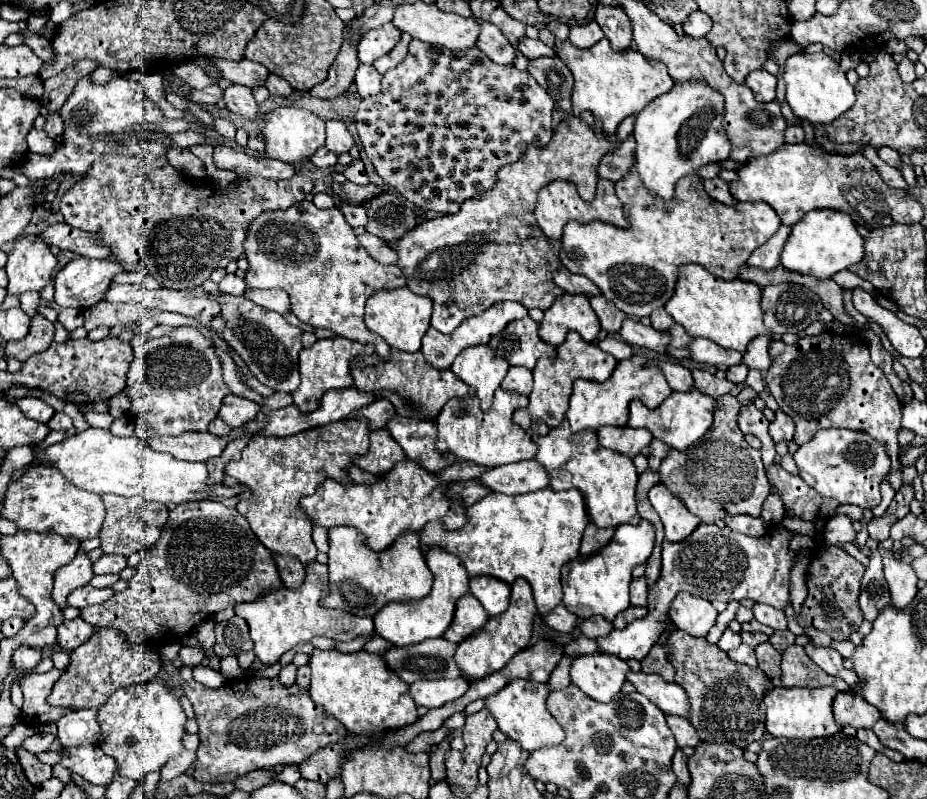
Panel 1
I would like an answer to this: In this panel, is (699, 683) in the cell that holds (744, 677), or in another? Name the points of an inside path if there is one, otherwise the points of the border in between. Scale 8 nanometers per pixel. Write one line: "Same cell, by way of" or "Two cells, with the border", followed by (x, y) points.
Same cell, by way of (700, 688)

